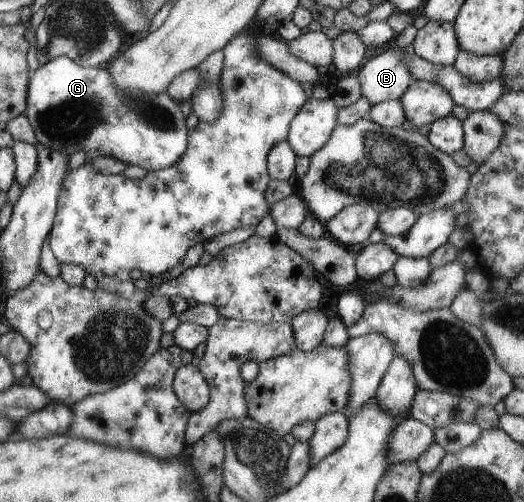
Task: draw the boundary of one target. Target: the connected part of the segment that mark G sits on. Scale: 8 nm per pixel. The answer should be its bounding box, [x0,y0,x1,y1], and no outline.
[25,57,190,171]

